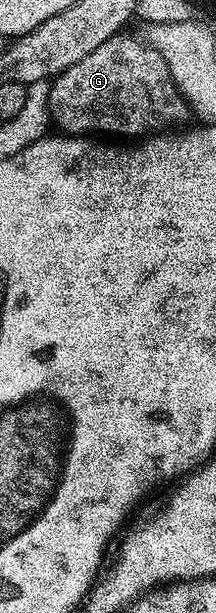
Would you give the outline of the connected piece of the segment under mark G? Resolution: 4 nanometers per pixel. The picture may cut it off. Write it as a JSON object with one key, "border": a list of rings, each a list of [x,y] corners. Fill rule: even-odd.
{"border":[[[117,34],[112,36],[106,42],[102,42],[102,46],[98,46],[98,50],[90,50],[90,54],[86,54],[86,58],[82,58],[78,62],[74,62],[74,66],[70,66],[67,70],[60,73],[51,81],[50,91],[48,94],[48,107],[50,109],[50,120],[53,125],[56,124],[61,133],[71,134],[73,136],[81,136],[83,134],[104,134],[100,132],[109,132],[112,138],[144,138],[149,134],[159,133],[161,130],[171,129],[179,120],[184,120],[190,116],[190,109],[180,91],[177,88],[174,78],[170,74],[170,70],[166,66],[166,62],[162,58],[162,54],[158,54],[158,50],[154,50],[143,39],[135,40],[132,36],[124,36],[125,34]]]}

